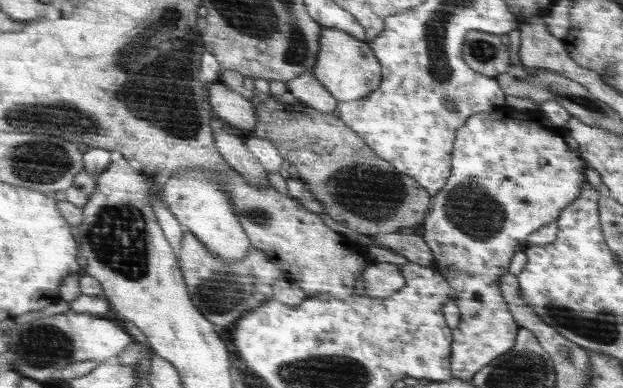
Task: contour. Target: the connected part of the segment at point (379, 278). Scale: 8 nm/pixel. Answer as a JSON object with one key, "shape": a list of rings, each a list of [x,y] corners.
{"shape":[[[374,263],[364,270],[362,277],[365,295],[376,300],[390,297],[405,286],[405,275],[400,274],[400,266],[394,263]]]}

